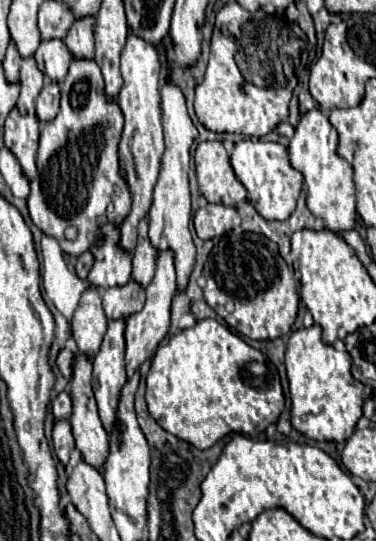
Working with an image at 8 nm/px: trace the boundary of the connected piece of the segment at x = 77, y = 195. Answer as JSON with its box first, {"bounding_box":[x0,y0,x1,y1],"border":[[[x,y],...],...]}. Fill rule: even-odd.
{"bounding_box":[27,59,131,257],"border":[[[73,59],[69,65],[69,73],[61,87],[61,109],[55,119],[41,125],[39,137],[39,153],[37,153],[37,169],[39,177],[31,181],[31,195],[27,199],[31,221],[47,235],[57,239],[59,247],[71,257],[81,255],[91,247],[91,243],[99,243],[101,225],[107,221],[121,223],[131,209],[131,189],[127,181],[121,177],[119,165],[119,141],[123,133],[123,113],[117,101],[111,101],[103,89],[103,75],[95,59]],[[75,225],[79,235],[75,241],[65,239],[65,229]]]}

